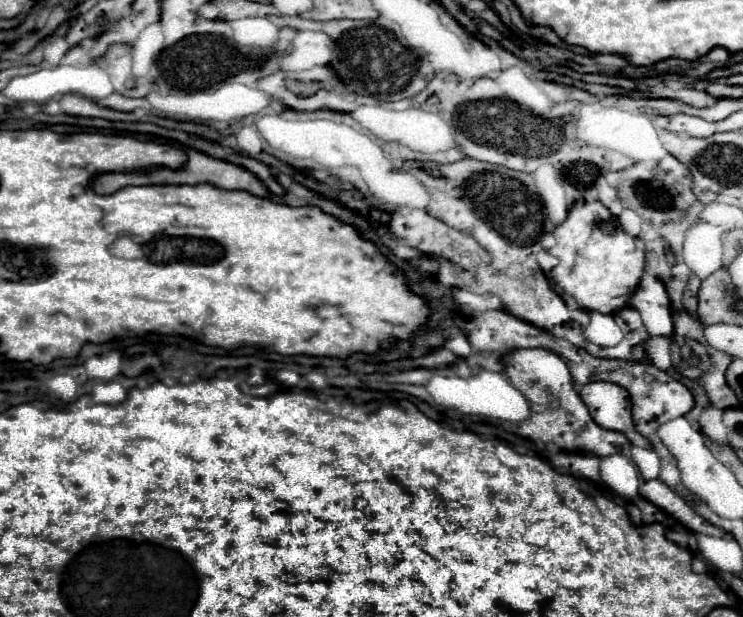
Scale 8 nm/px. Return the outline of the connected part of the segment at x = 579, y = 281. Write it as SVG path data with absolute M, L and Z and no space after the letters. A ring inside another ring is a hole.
M577 201L571 205L567 219L555 227L553 237L557 245L549 249L549 253L559 259L557 267L551 271L557 287L571 295L581 307L599 313L623 309L629 295L637 289L645 267L645 251L637 239L627 235L619 225L609 231L611 225L615 225L615 219L605 205L599 201Z

